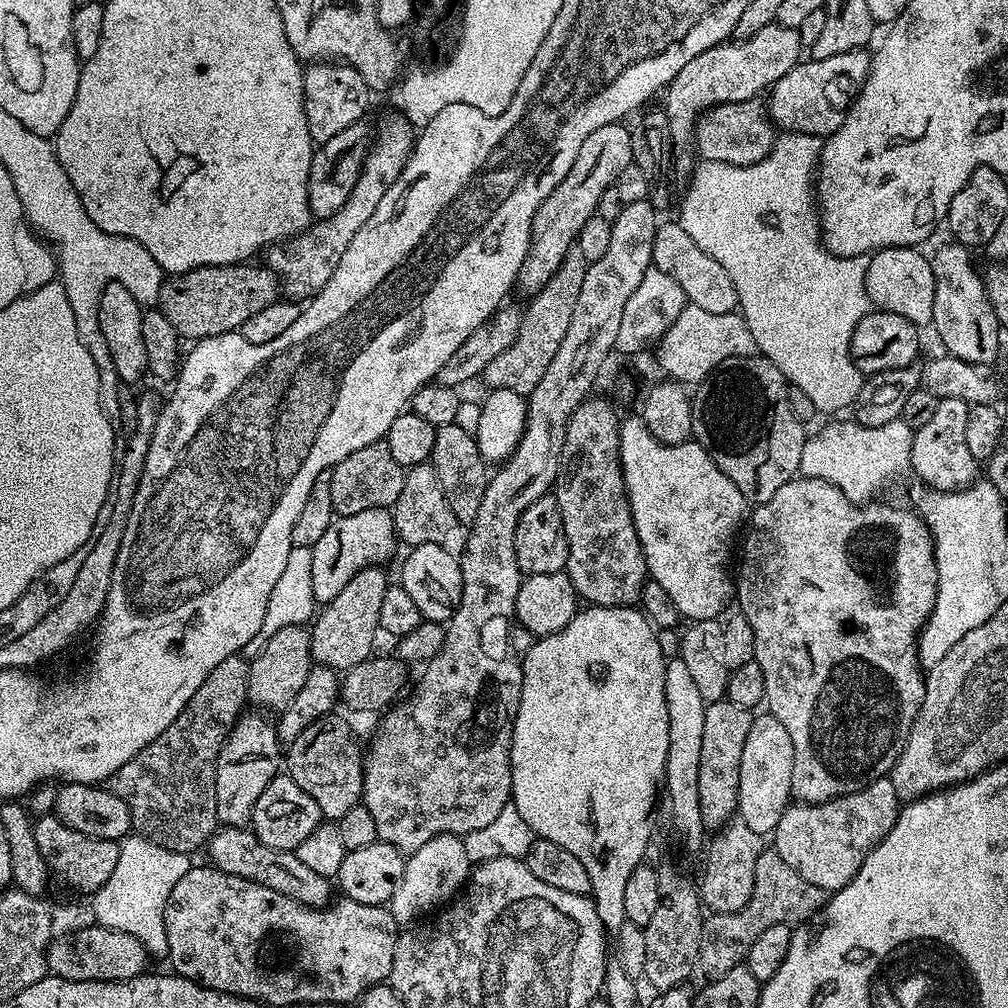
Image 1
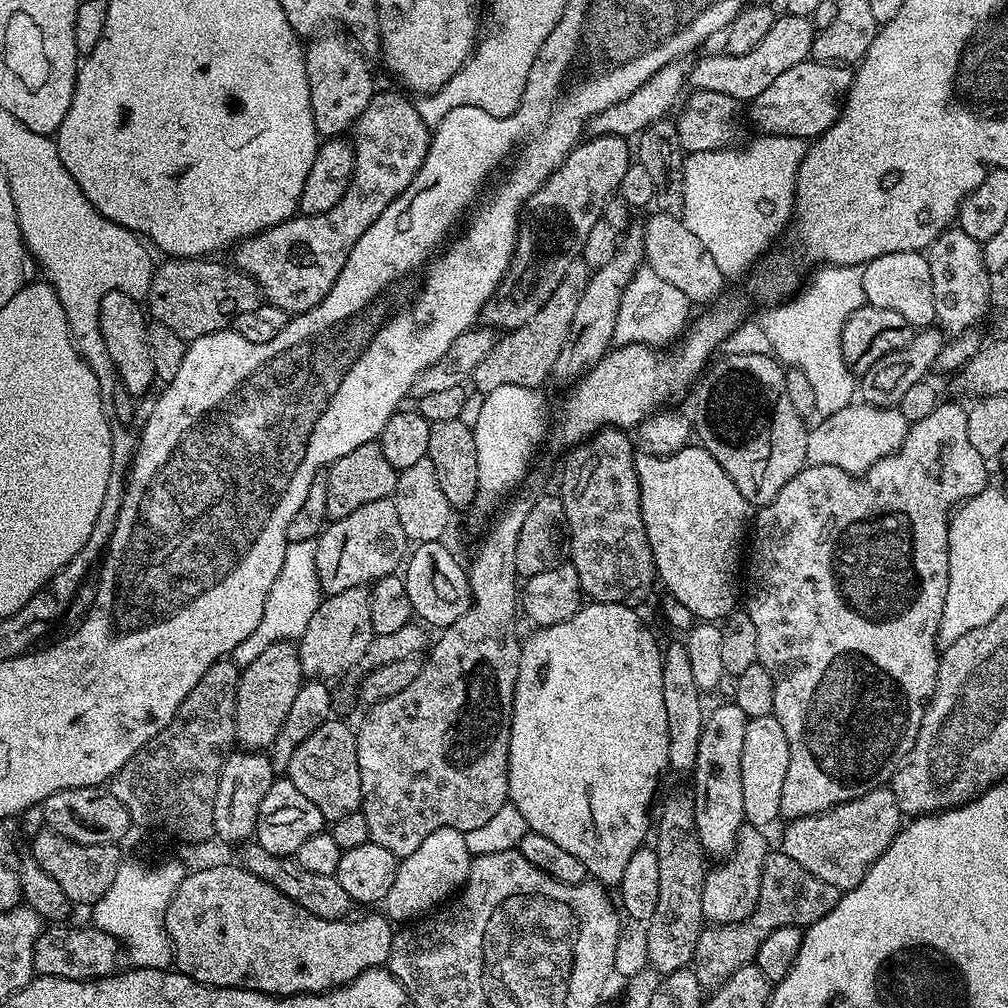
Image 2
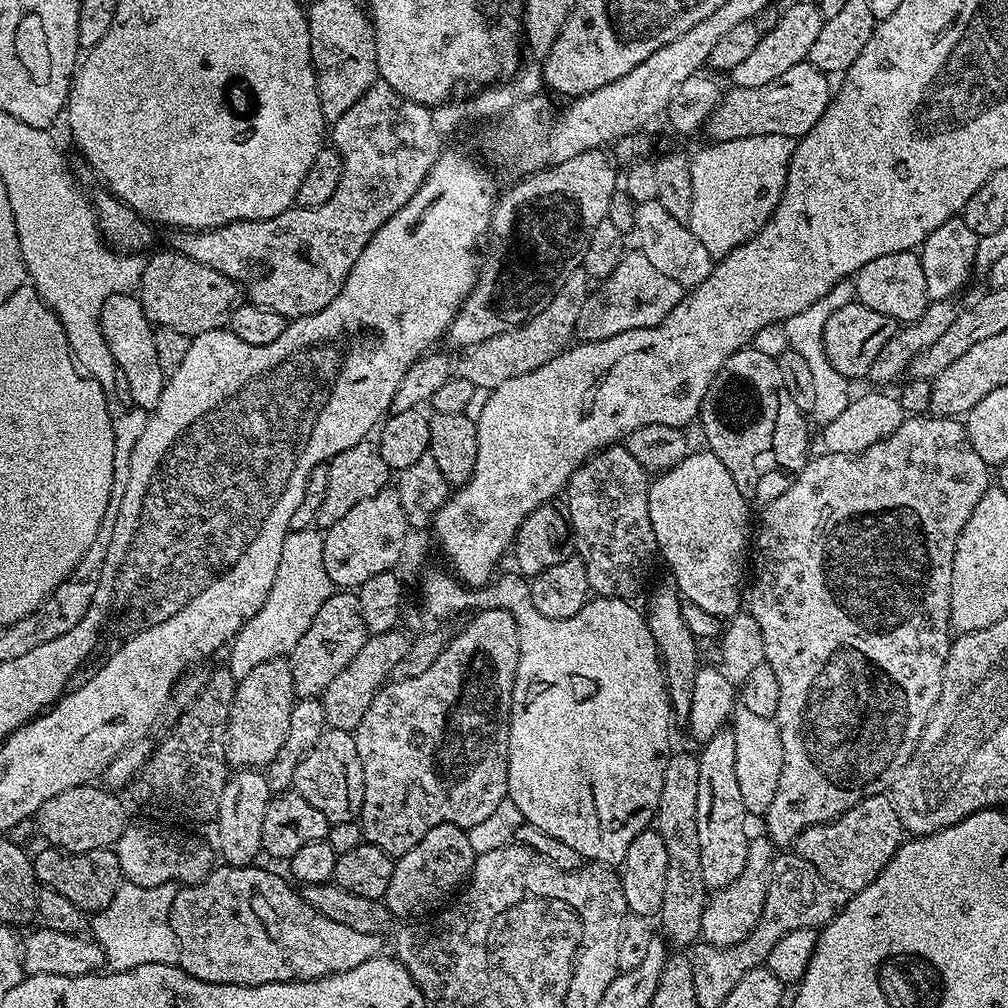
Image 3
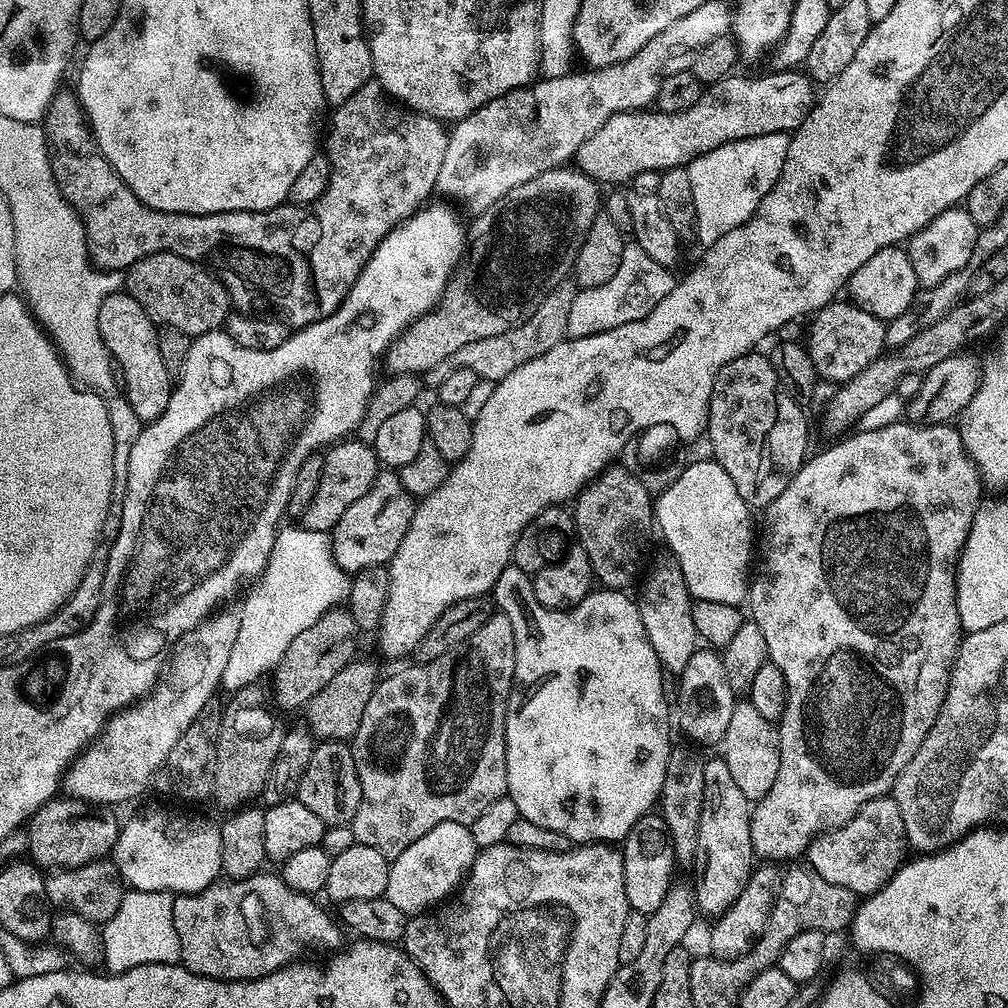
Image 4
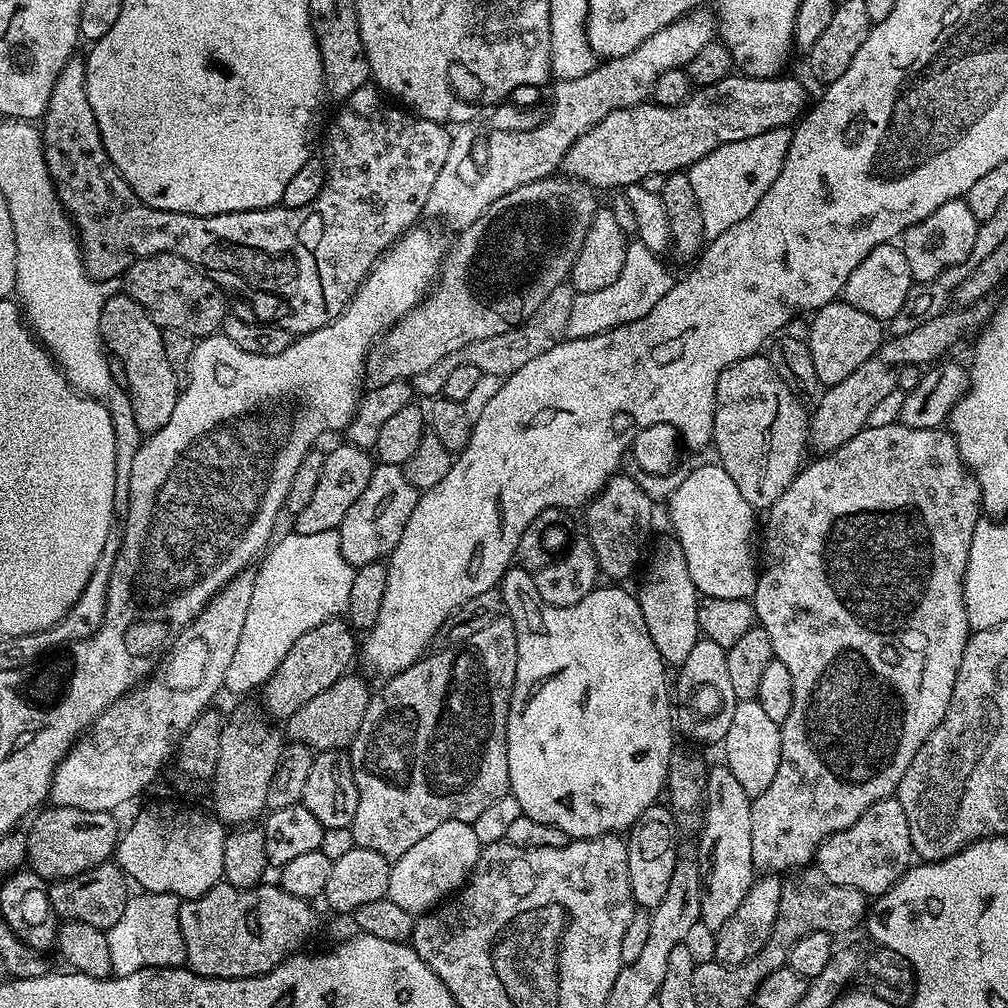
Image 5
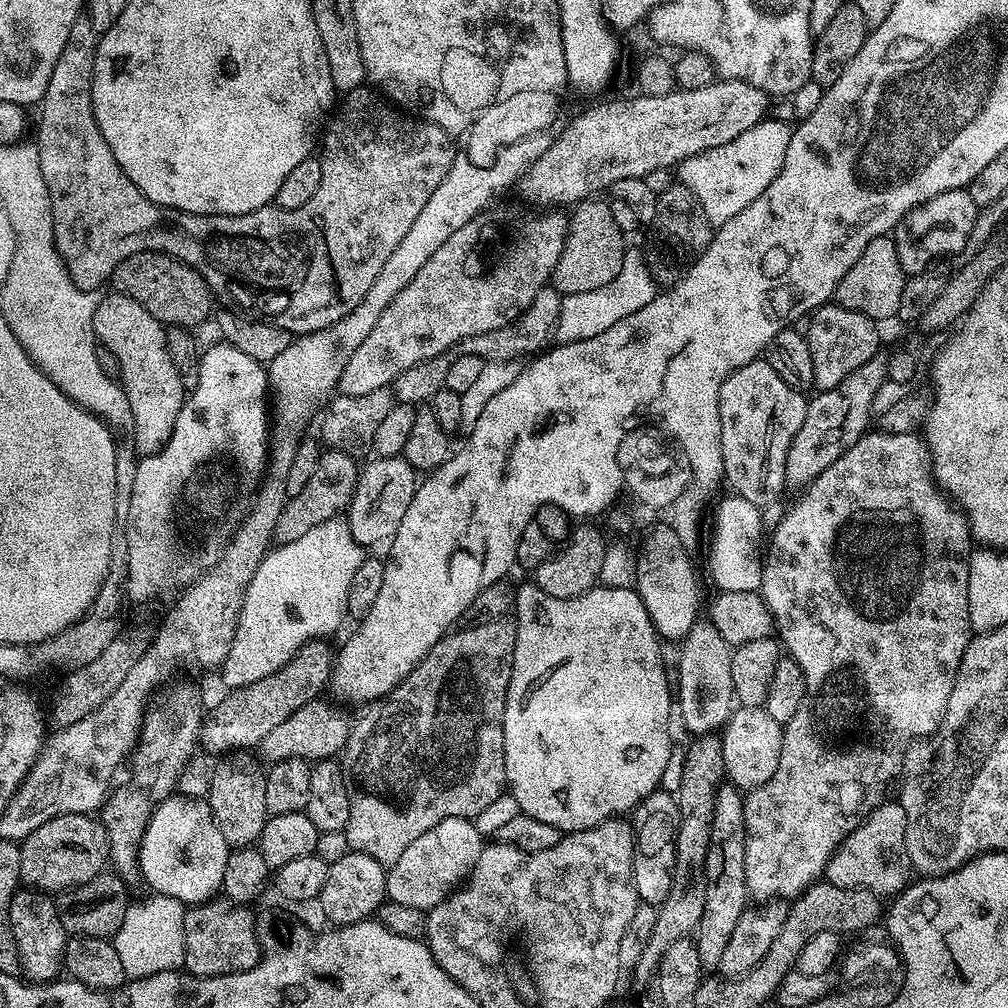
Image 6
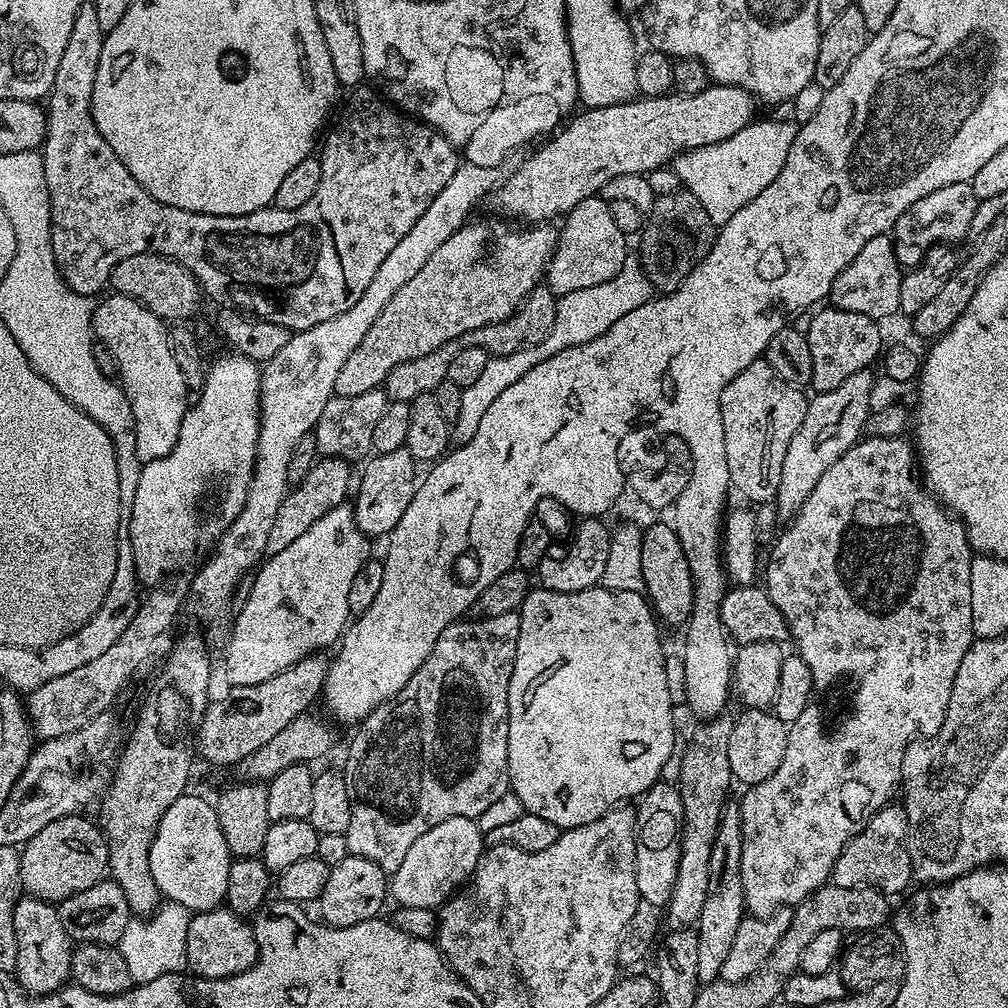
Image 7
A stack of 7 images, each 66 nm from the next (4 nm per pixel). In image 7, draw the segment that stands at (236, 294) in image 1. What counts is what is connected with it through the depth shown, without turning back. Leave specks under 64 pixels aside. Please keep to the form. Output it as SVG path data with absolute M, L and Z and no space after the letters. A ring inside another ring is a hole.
M143 252L122 258L118 266L114 266L110 288L113 293L134 298L146 310L165 322L184 322L200 308L202 289L200 283L190 274L186 266L174 262L157 252Z

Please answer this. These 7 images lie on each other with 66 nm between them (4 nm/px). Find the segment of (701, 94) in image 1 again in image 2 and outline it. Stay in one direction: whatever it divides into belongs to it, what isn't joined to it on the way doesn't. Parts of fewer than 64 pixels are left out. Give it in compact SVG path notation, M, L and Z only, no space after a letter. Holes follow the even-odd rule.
M791 14L777 15L774 26L770 26L766 38L750 50L750 54L730 56L704 56L693 68L690 68L690 84L696 90L714 90L718 94L733 96L741 102L751 101L753 96L762 94L774 78L778 78L790 66L798 66L798 62L809 59L812 51L814 29L811 19L807 16L793 16Z

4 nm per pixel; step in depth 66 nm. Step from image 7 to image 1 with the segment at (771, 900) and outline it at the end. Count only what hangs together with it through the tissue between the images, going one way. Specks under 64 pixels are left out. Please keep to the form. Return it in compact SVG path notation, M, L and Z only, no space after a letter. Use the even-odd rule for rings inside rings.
M946 398L938 402L934 418L926 426L915 429L912 437L911 471L925 480L927 487L943 492L955 492L976 483L978 462L966 446L966 418L970 405L962 398ZM809 476L793 478L766 502L751 509L748 537L744 540L744 553L740 556L740 573L734 576L734 600L740 603L739 615L744 616L746 622L750 622L750 630L754 630L754 659L758 666L762 666L762 678L766 678L764 704L767 711L778 718L782 726L786 726L790 742L794 742L792 795L805 804L821 804L862 790L875 780L885 779L891 773L910 726L922 706L925 673L916 646L936 601L936 545L932 543L932 529L915 511L907 512L892 504L876 503L880 502L858 505L825 480Z

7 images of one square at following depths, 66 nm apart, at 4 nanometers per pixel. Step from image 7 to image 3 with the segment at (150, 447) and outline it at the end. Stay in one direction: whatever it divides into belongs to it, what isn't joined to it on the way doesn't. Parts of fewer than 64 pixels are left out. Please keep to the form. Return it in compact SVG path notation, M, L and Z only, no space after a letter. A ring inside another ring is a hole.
M127 292L106 298L106 302L102 302L100 329L102 338L106 338L106 346L110 346L110 354L114 354L118 368L126 374L133 405L145 410L156 408L162 398L166 374L162 366L158 366L158 353L154 350L154 326L146 318L139 299Z

